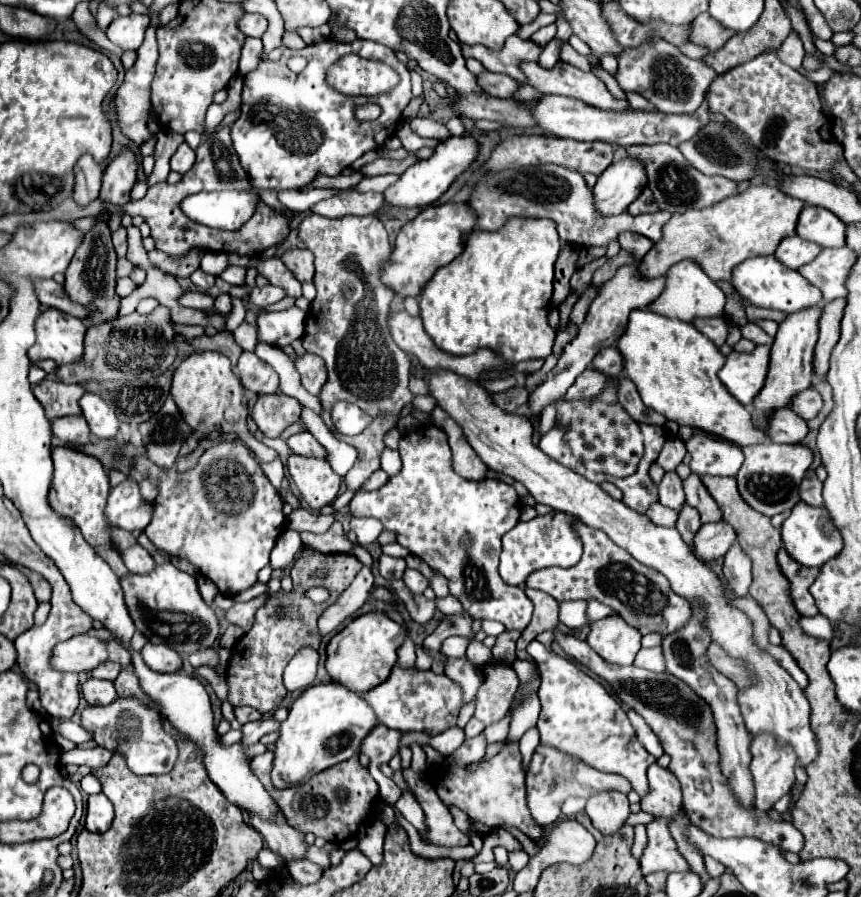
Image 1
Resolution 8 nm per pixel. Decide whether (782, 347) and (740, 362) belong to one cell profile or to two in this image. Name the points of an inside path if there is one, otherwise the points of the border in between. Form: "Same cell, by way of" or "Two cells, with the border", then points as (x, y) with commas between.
Two cells, with the border (751, 409), (754, 397), (756, 397), (756, 395), (758, 395), (758, 393), (763, 389), (768, 374), (771, 346)

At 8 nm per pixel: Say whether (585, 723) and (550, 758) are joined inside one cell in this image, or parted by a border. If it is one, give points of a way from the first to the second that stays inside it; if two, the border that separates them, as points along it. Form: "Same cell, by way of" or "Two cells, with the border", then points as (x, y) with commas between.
Two cells, with the border (541, 744), (550, 744), (551, 748), (567, 753), (567, 756), (577, 757), (577, 760), (583, 761), (583, 764), (594, 769), (622, 775), (632, 786)

